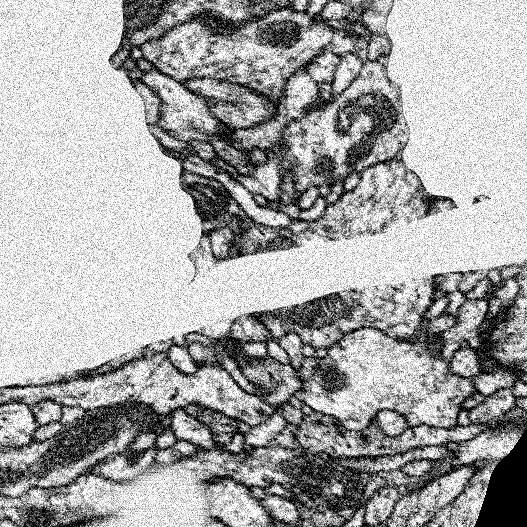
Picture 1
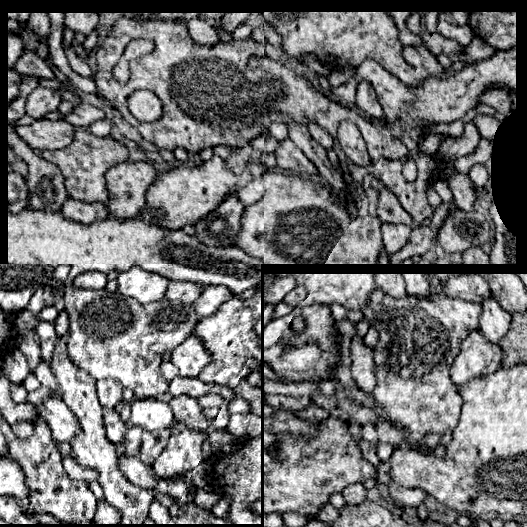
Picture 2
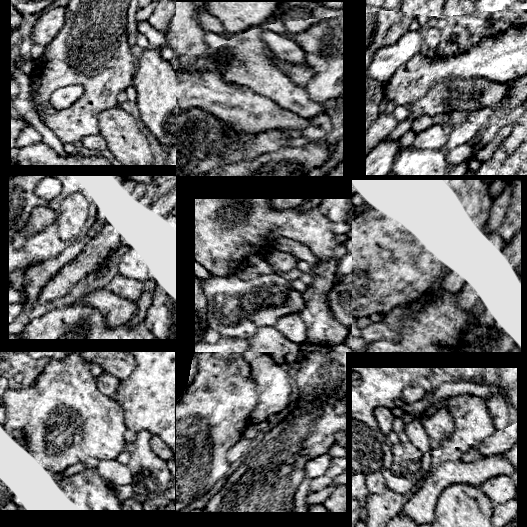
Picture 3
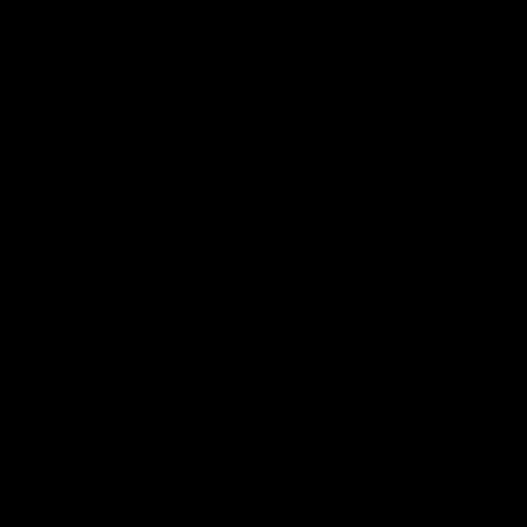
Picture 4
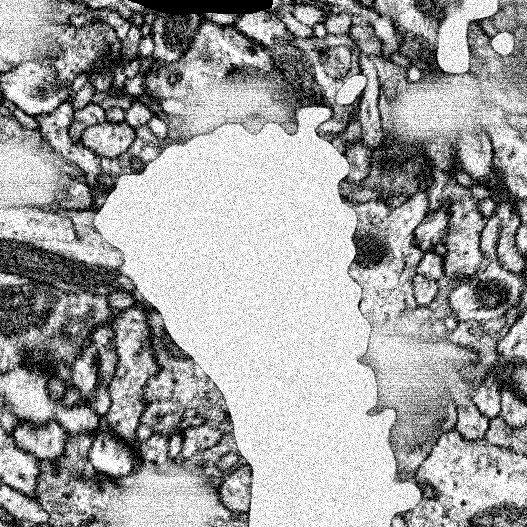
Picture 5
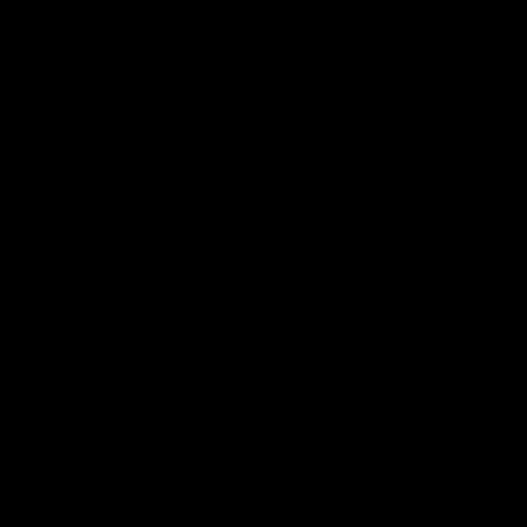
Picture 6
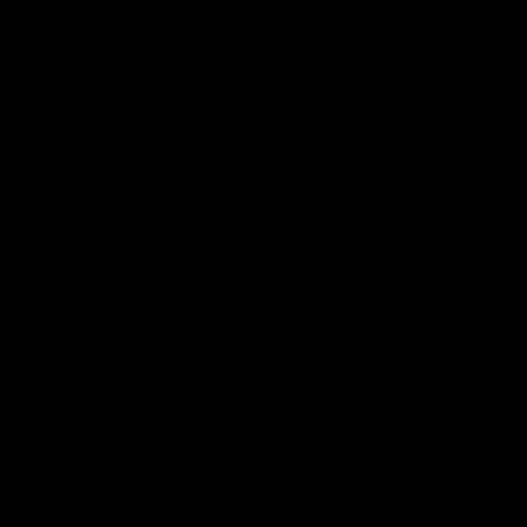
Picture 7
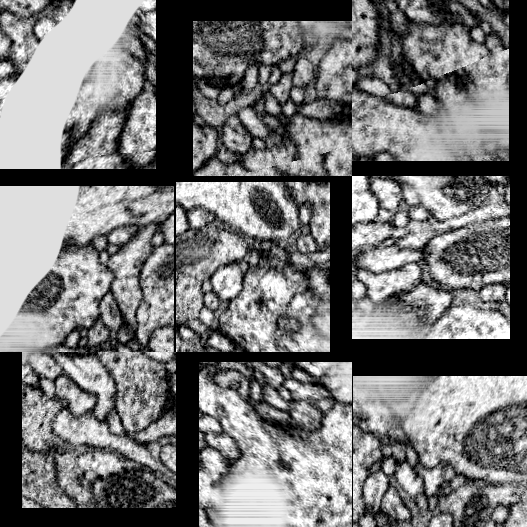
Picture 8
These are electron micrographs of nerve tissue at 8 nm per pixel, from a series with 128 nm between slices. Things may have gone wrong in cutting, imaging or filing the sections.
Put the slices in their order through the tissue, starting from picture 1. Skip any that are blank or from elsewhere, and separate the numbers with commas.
1, 3, 2, 5, 8

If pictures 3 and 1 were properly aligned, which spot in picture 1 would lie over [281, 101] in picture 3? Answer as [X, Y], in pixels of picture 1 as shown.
[166, 415]

